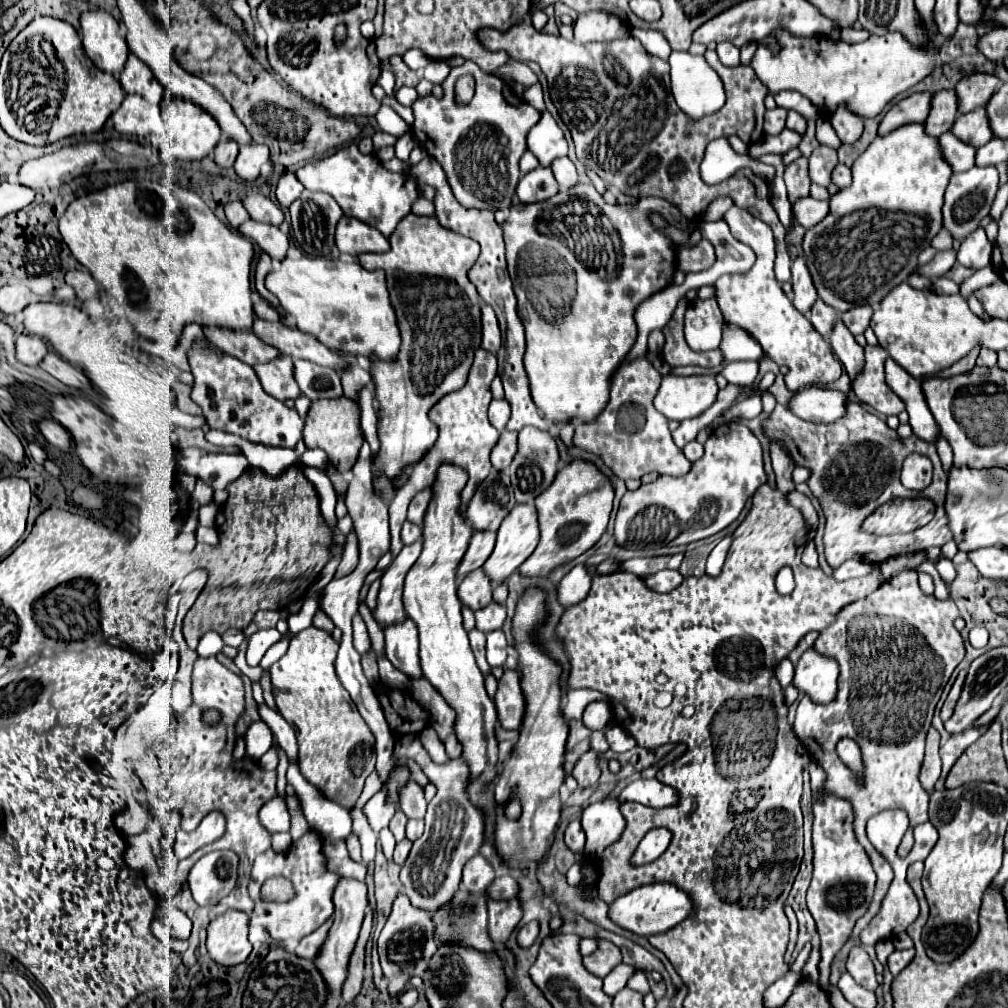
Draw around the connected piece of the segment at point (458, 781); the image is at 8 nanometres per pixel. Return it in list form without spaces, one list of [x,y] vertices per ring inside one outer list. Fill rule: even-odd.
[[[418,735],[399,736],[393,756],[397,760],[414,760],[437,786],[437,794],[429,802],[425,814],[425,832],[413,842],[409,858],[401,868],[401,884],[411,904],[435,912],[441,904],[449,904],[449,900],[453,900],[453,892],[457,892],[461,884],[461,870],[465,862],[475,856],[483,844],[483,814],[467,800],[465,786],[469,770],[463,760],[451,760],[439,766],[430,759]]]

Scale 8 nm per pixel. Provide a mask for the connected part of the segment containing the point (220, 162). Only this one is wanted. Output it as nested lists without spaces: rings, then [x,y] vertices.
[[[221,138],[221,142],[215,146],[215,152],[213,152],[215,164],[221,168],[233,168],[233,162],[237,158],[237,150],[239,150],[239,146],[235,142]]]

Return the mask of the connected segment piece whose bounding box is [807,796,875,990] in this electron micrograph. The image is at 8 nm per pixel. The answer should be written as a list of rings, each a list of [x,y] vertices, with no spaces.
[[[825,796],[813,804],[813,880],[807,890],[807,906],[811,916],[817,922],[817,930],[821,936],[821,960],[817,964],[819,970],[819,986],[829,988],[829,966],[833,956],[839,948],[847,942],[855,922],[865,914],[871,904],[873,888],[875,888],[875,872],[871,868],[869,856],[865,854],[863,846],[855,840],[853,832],[853,812],[851,804],[835,798]]]

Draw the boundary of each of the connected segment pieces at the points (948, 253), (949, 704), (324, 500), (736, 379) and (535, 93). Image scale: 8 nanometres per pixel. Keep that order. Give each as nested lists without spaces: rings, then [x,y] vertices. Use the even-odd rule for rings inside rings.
[[[943,250],[943,252],[937,252],[935,258],[925,264],[925,266],[917,266],[915,274],[921,274],[921,276],[927,276],[927,278],[937,278],[937,276],[943,276],[953,264],[955,264],[955,252],[953,250]]]
[[[959,672],[957,680],[955,680],[955,684],[953,684],[953,688],[951,688],[951,692],[949,692],[949,696],[947,696],[944,702],[940,712],[940,717],[943,722],[947,721],[953,714],[955,704],[959,698],[959,692],[961,692],[961,684],[963,684],[963,680],[965,680],[965,674],[967,674],[967,672]]]
[[[303,466],[303,474],[313,482],[313,486],[317,488],[317,494],[321,498],[321,514],[325,516],[325,522],[329,524],[329,530],[333,532],[337,528],[337,516],[335,516],[335,504],[337,504],[337,496],[333,490],[331,480],[317,468],[309,468]]]
[[[731,362],[721,370],[727,382],[733,384],[753,384],[757,372],[759,372],[759,362]]]
[[[535,84],[531,88],[525,90],[523,100],[527,104],[533,104],[533,108],[537,108],[539,112],[545,112],[545,104],[543,104],[543,92],[541,92],[541,84]]]

